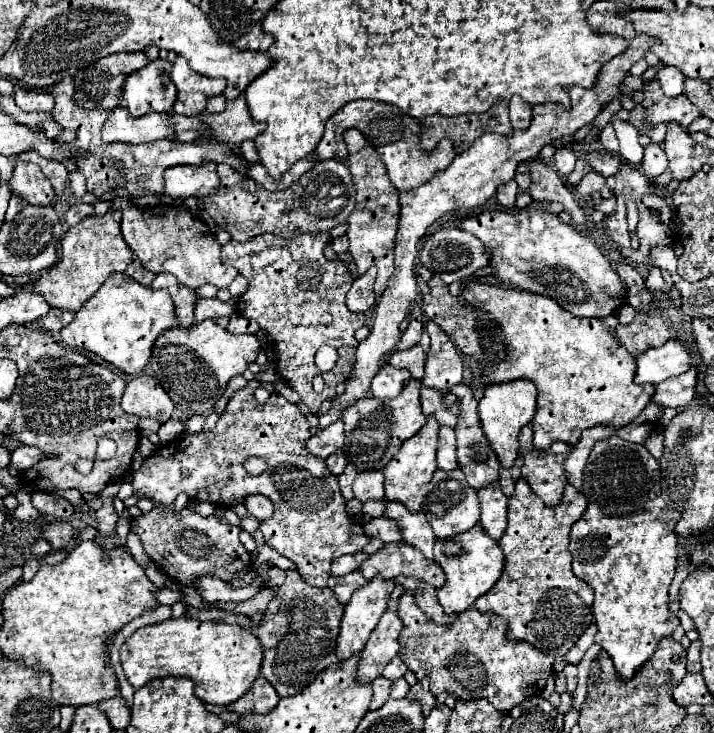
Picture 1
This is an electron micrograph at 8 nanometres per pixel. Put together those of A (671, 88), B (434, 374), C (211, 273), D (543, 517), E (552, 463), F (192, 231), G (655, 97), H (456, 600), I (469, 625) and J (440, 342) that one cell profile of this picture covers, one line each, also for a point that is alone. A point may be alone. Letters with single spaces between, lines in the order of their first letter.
A
B J
C F
D
E
G
H
I

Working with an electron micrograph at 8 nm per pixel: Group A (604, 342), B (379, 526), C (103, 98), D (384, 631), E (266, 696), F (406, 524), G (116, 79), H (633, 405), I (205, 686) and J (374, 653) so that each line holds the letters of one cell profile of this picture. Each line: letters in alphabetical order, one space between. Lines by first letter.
A H
B
C G
D J
E
F
I

